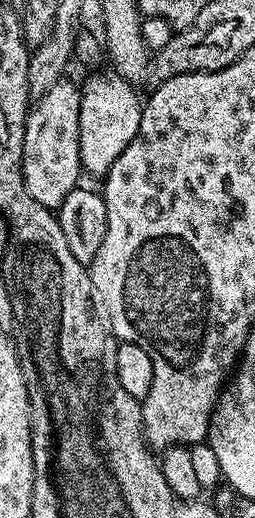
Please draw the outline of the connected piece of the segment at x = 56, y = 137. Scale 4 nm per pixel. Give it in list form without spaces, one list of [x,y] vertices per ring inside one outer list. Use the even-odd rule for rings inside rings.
[[[80,92],[74,96],[48,96],[44,108],[32,104],[24,122],[24,157],[20,166],[24,171],[24,186],[34,202],[53,210],[59,209],[66,194],[81,183],[79,158]]]

